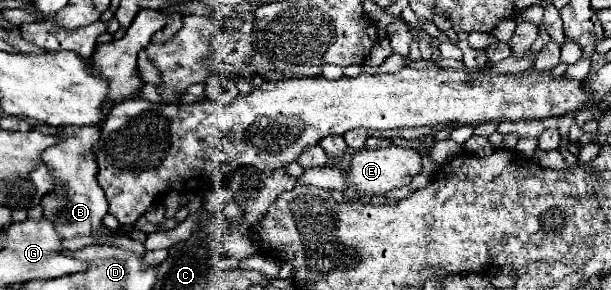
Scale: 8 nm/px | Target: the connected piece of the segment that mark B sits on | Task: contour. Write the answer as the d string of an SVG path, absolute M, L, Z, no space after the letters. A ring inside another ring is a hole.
M66 126L62 128L60 142L42 152L42 160L52 170L56 182L54 190L42 198L44 218L52 218L56 232L60 238L70 238L70 234L80 236L116 236L116 230L110 230L102 224L102 218L108 214L108 200L104 198L104 190L98 186L96 174L98 166L94 160L92 146L100 136L98 126Z

